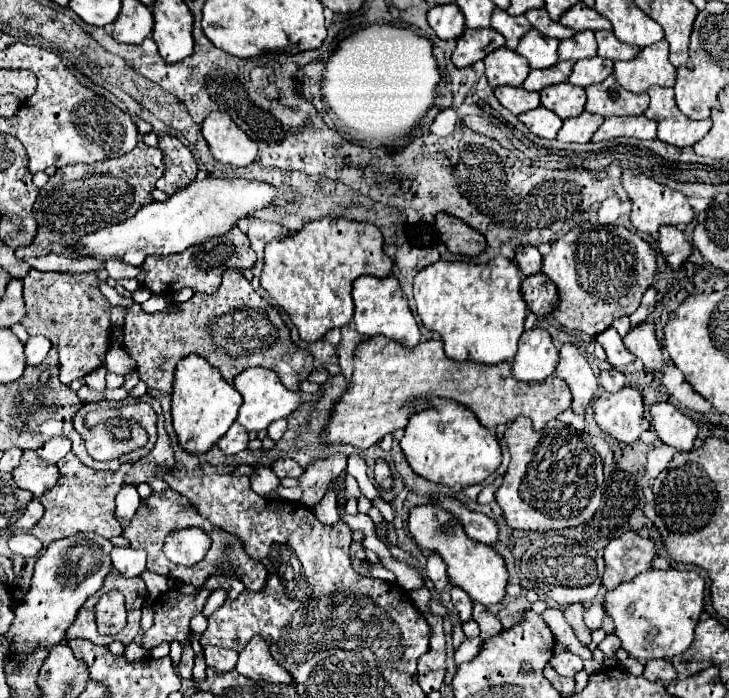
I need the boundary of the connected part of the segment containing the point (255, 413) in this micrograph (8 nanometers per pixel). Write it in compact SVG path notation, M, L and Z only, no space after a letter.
M246 368L246 372L242 372L236 380L234 380L234 388L242 394L244 402L242 402L242 408L238 412L238 424L242 424L248 432L250 430L266 430L274 420L280 420L280 418L286 418L290 416L296 408L305 402L317 402L323 395L323 390L320 389L314 394L308 394L304 392L292 392L288 390L276 372L270 372L266 368Z

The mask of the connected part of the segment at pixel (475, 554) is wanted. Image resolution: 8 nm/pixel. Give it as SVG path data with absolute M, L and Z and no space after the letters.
M434 504L412 508L408 516L408 528L420 548L428 548L444 558L450 582L462 588L474 602L480 602L484 606L502 602L502 598L506 596L508 570L504 558L496 552L496 548L468 538L462 524L452 514L442 508L436 508Z

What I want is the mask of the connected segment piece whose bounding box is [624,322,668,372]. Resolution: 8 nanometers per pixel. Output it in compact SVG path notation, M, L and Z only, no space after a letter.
M644 322L644 324L636 326L636 328L632 328L624 336L624 344L636 358L640 358L644 362L644 366L648 370L662 372L662 370L668 368L668 362L662 358L660 342L656 338L652 322Z

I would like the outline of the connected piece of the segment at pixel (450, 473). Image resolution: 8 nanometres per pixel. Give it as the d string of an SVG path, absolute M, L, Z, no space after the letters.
M434 398L432 408L416 412L404 430L400 446L414 472L426 480L444 486L470 486L484 482L502 462L496 436L486 430L478 418L462 404Z

